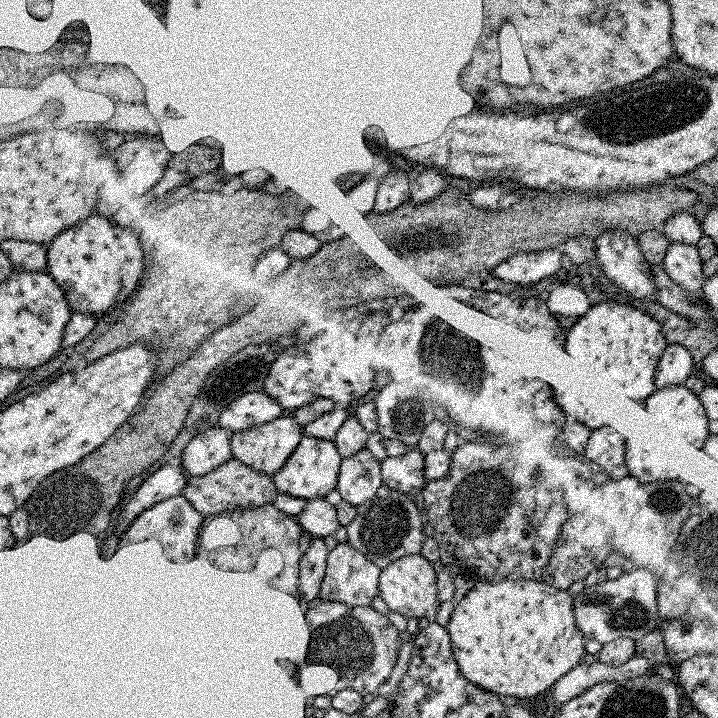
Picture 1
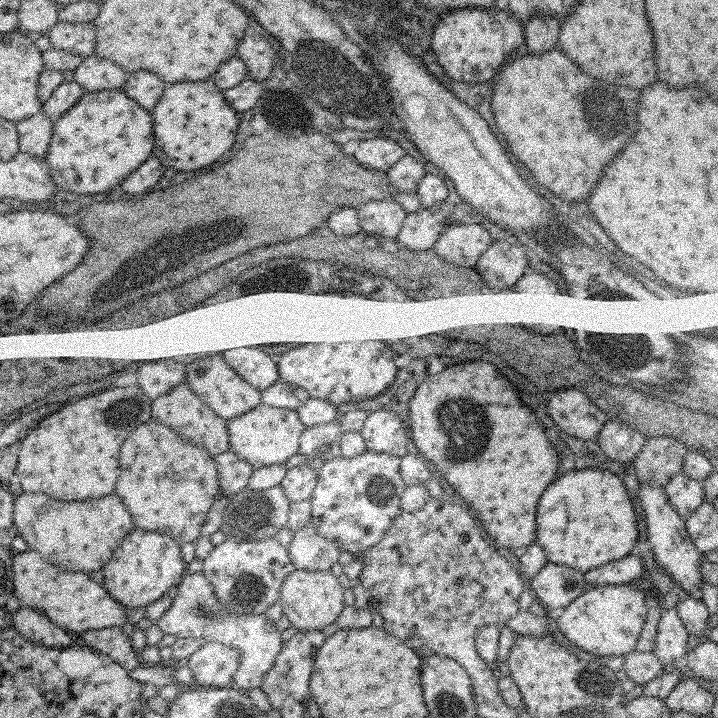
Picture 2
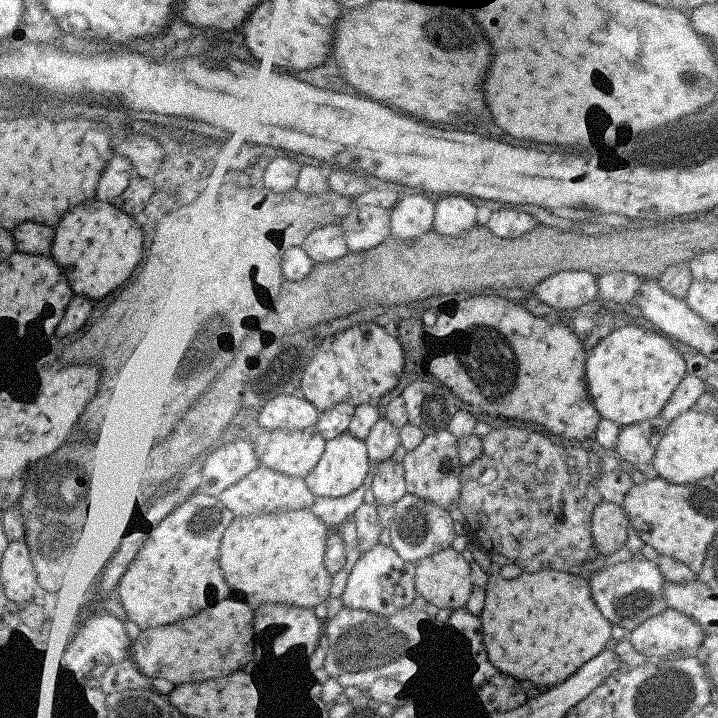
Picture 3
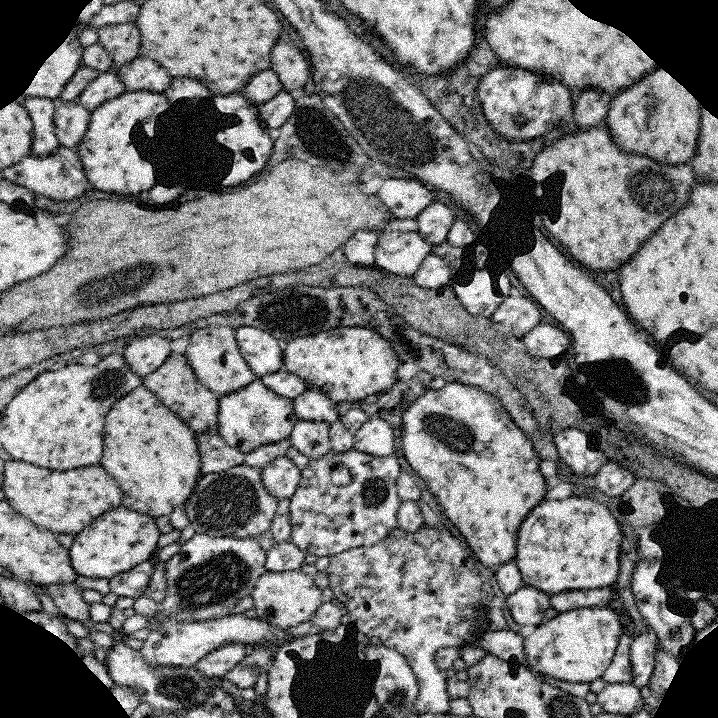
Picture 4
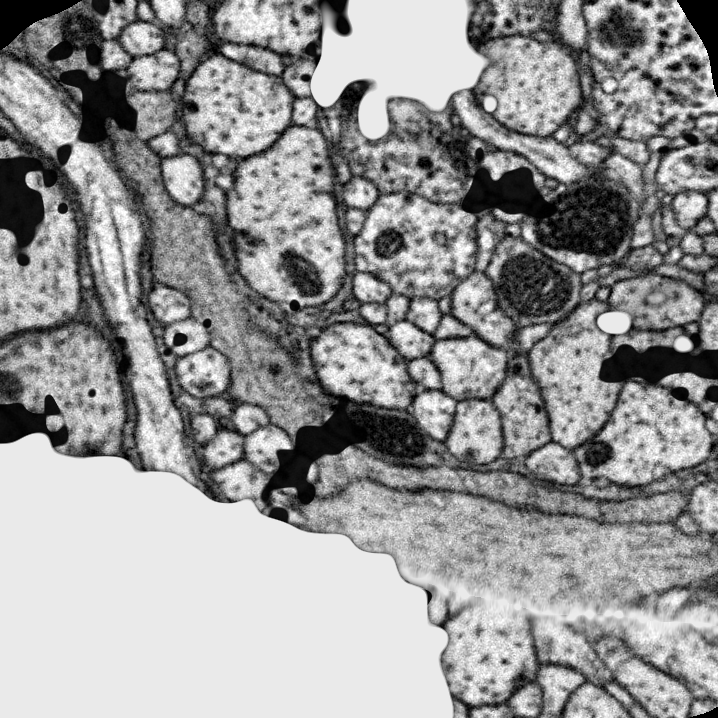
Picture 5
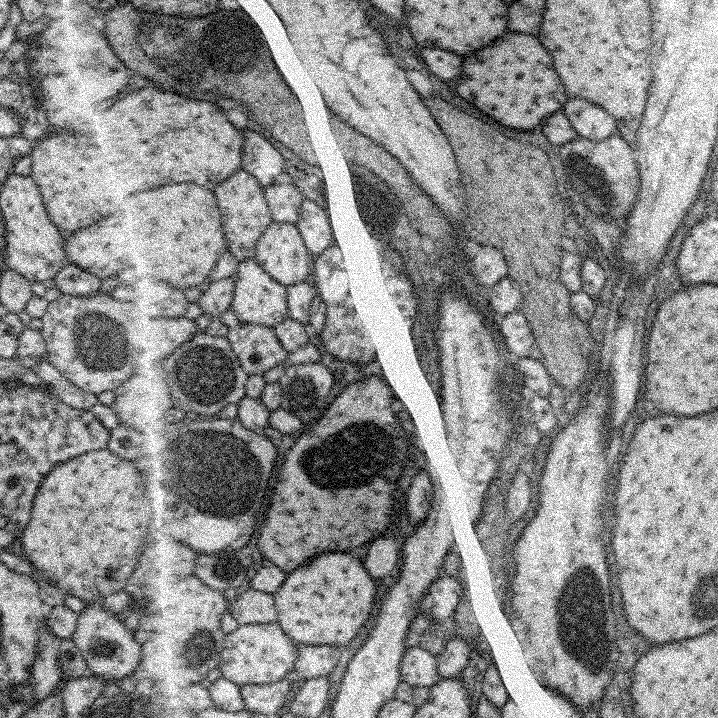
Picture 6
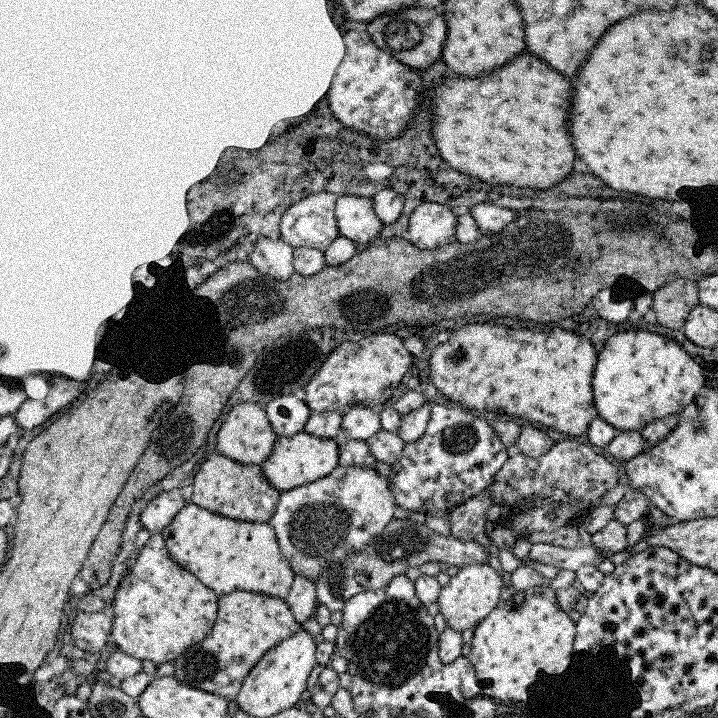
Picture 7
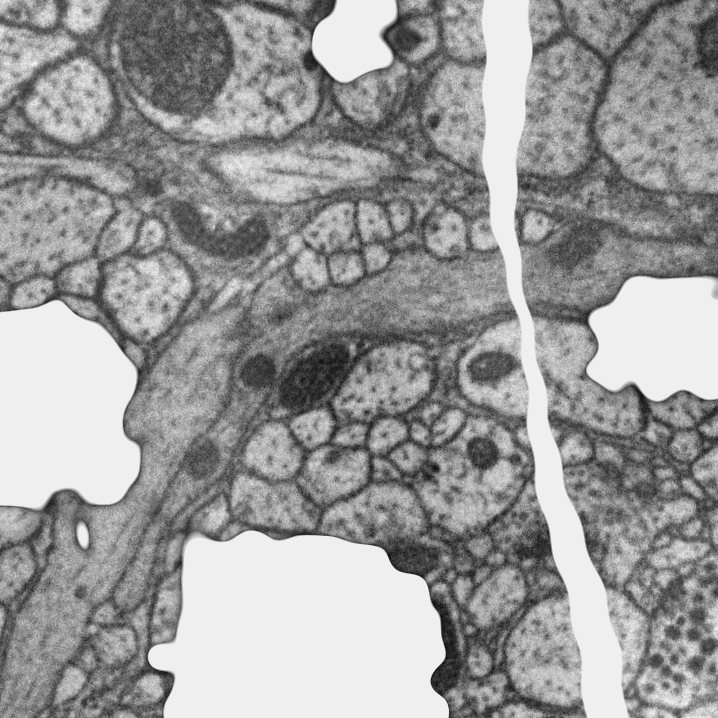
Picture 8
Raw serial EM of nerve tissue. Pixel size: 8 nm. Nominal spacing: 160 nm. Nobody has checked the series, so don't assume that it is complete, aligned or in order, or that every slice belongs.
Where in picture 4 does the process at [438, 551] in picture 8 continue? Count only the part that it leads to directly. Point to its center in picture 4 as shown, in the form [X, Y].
[234, 504]

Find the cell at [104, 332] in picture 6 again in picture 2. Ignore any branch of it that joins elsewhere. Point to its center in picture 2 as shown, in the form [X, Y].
[194, 612]

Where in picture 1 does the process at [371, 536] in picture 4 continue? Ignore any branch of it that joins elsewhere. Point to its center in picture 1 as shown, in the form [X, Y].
[405, 475]

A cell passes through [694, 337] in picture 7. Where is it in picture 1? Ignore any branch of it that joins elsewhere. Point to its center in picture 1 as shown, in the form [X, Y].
[682, 263]

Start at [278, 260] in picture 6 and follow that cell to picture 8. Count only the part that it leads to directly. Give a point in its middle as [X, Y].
[269, 452]

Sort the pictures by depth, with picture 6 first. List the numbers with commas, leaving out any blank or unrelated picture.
6, 1, 3, 2, 4, 5, 8, 7

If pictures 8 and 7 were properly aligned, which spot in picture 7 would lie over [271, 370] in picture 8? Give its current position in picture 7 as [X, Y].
[235, 355]

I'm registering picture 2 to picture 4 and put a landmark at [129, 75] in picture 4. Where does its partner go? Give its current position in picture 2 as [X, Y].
[88, 83]

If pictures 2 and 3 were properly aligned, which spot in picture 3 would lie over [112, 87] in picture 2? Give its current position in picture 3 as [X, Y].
[10, 257]

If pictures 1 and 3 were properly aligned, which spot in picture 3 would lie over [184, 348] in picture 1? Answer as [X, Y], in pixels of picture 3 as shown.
[203, 342]

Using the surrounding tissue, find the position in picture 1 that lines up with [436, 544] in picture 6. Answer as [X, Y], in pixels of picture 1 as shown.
[547, 248]

